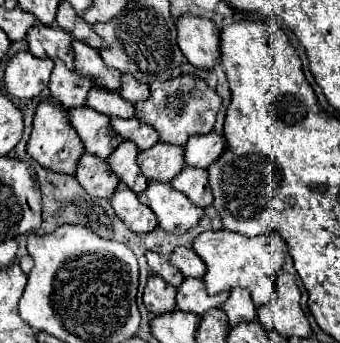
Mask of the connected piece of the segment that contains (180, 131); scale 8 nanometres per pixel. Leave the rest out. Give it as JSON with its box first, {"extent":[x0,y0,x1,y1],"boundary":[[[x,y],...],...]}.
{"extent":[134,75,222,145],"boundary":[[[178,75],[172,81],[154,81],[150,85],[148,101],[138,103],[134,107],[136,107],[140,121],[158,131],[160,141],[174,143],[174,145],[186,145],[186,141],[192,135],[210,133],[214,129],[220,105],[222,105],[222,99],[218,97],[216,91],[212,91],[206,85],[206,81]]]}

